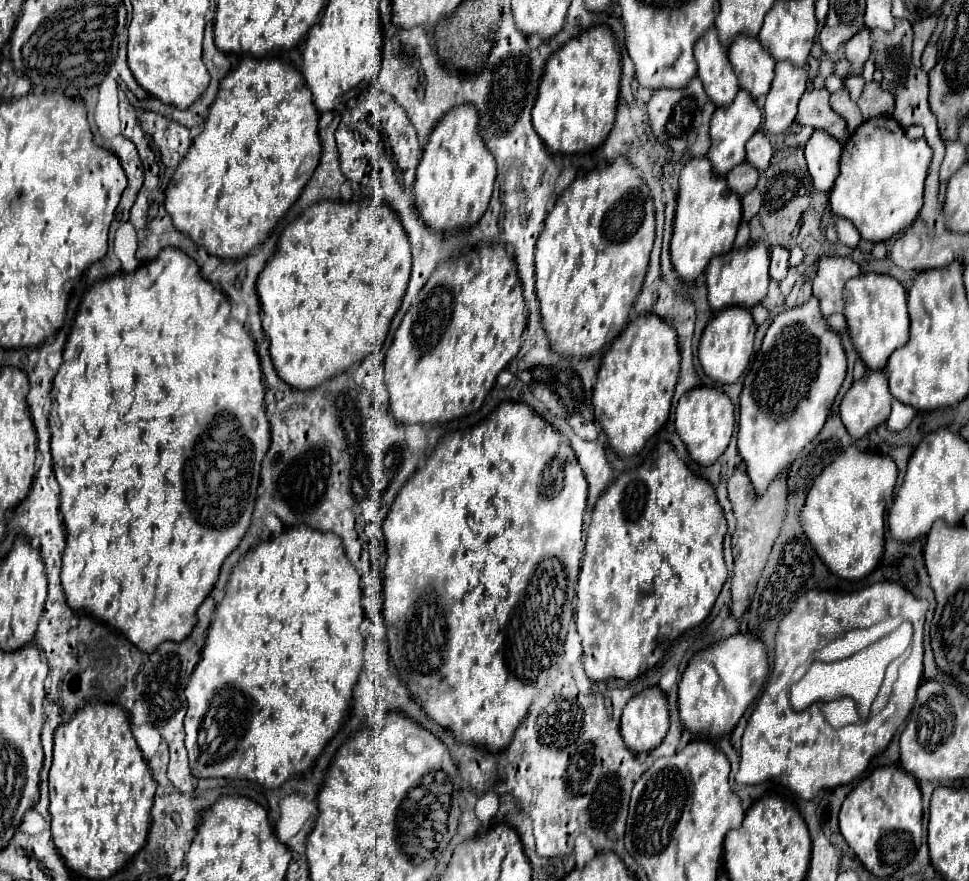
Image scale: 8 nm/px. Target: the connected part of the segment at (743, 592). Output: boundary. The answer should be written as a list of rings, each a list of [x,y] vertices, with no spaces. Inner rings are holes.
[[[736,468],[734,474],[728,478],[728,498],[732,502],[732,510],[736,516],[736,530],[732,536],[732,556],[734,556],[734,572],[732,572],[732,614],[740,618],[750,598],[754,596],[756,584],[760,580],[760,574],[766,566],[766,560],[770,556],[770,550],[778,538],[778,532],[782,528],[782,520],[786,516],[788,506],[788,488],[786,478],[778,476],[770,482],[768,490],[762,496],[756,496],[752,482],[746,474],[746,468]]]

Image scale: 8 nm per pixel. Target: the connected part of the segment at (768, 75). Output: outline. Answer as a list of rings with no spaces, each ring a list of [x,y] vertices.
[[[740,34],[728,50],[730,62],[738,76],[740,88],[748,90],[754,98],[766,96],[774,78],[774,58],[760,44],[758,38]]]

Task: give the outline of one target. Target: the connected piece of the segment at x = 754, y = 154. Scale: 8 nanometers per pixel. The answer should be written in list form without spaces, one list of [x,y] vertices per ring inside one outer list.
[[[760,130],[746,144],[746,160],[758,170],[768,168],[772,154],[774,154],[774,148],[772,148],[768,136]]]

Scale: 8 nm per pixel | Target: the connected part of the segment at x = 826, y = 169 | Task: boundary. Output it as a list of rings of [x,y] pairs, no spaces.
[[[814,130],[804,148],[808,172],[814,180],[814,188],[820,192],[830,192],[838,178],[838,162],[842,148],[836,138],[824,130]]]

